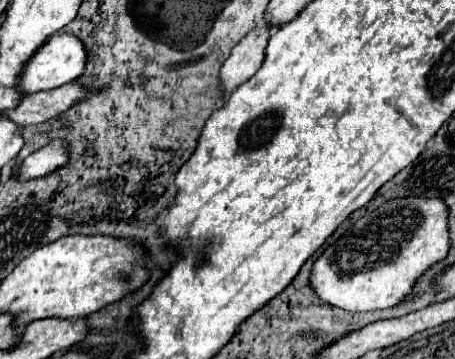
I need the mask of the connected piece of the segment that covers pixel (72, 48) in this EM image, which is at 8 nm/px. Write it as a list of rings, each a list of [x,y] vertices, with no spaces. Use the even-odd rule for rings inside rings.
[[[54,34],[46,44],[42,44],[32,58],[24,64],[24,70],[20,72],[18,88],[24,90],[24,94],[40,92],[40,90],[52,90],[62,84],[74,82],[82,72],[84,72],[84,62],[86,62],[86,52],[82,42],[72,36],[72,34]]]

